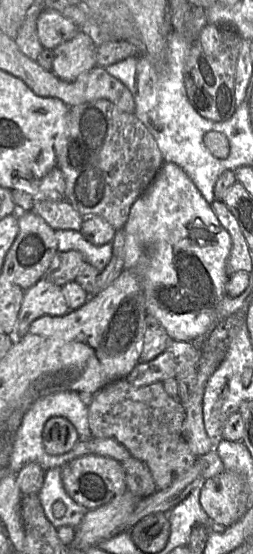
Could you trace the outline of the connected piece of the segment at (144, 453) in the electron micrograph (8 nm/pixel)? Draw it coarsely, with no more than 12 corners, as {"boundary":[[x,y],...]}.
{"boundary":[[121,378],[88,406],[92,436],[144,462],[158,490],[198,460],[182,403]]}

